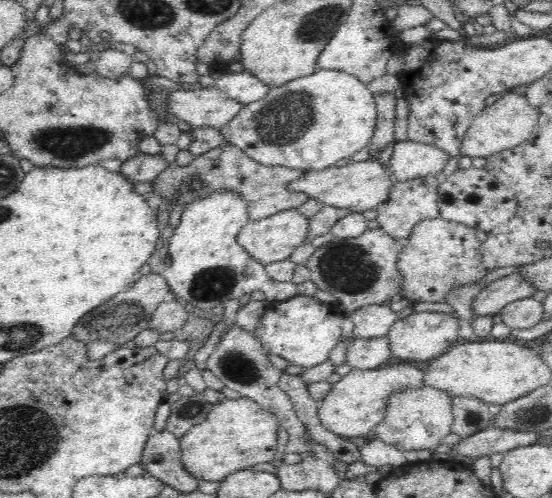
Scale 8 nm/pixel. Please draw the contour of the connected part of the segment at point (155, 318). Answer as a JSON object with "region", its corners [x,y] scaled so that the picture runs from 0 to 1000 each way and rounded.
{"region":[[[326,602],[292,606],[270,643],[268,661],[295,667],[315,667],[337,655],[346,641],[342,622],[326,608]]]}

